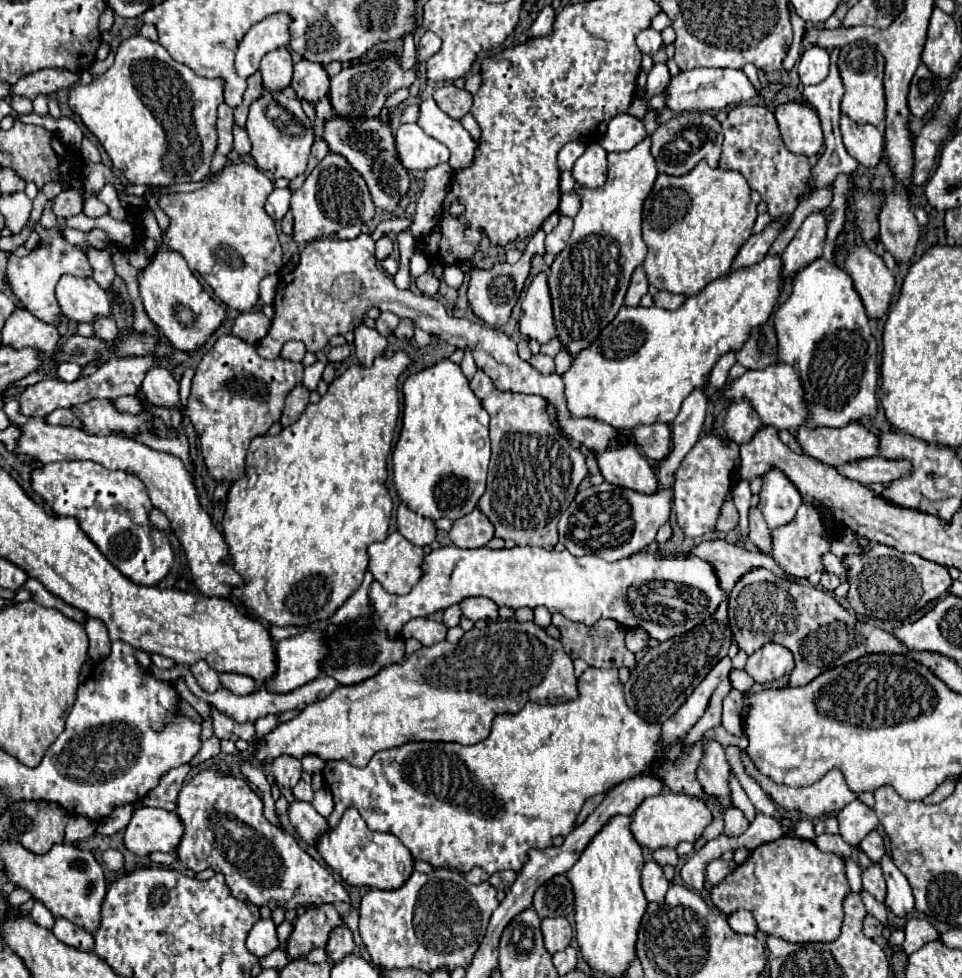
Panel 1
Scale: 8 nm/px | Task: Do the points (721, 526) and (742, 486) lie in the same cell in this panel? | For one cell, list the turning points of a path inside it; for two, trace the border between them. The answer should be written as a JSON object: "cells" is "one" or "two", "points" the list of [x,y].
{"cells":"two","points":[[731,494],[732,501],[734,502],[734,505],[736,506],[739,514],[738,526]]}

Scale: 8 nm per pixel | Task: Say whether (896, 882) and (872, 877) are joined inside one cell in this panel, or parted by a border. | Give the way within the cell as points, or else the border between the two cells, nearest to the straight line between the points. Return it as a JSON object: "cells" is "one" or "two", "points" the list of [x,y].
{"cells":"two","points":[[879,863],[883,871],[883,876],[886,880],[886,894],[885,899],[882,903]]}

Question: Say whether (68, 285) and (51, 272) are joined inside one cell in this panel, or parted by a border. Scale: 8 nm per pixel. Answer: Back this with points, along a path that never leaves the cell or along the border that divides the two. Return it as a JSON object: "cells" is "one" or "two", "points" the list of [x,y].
{"cells":"two","points":[[64,315],[62,313],[61,307],[59,306],[55,292],[59,280],[61,280],[61,278],[64,275],[76,276],[79,278],[92,277]]}

